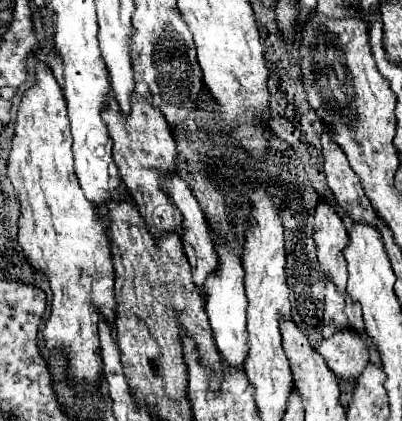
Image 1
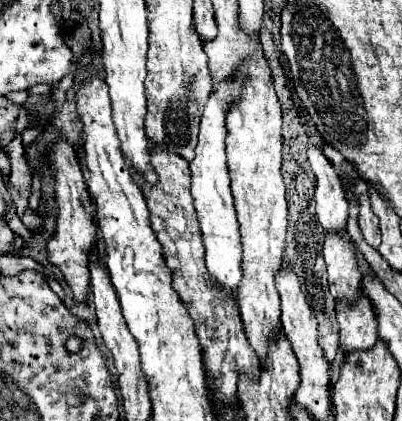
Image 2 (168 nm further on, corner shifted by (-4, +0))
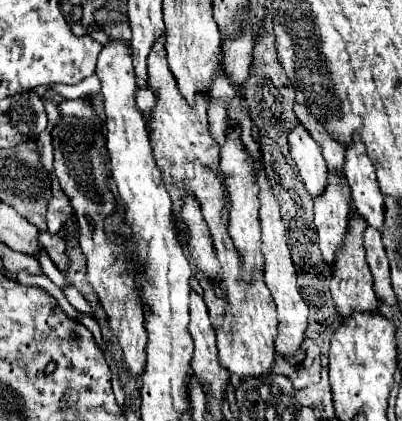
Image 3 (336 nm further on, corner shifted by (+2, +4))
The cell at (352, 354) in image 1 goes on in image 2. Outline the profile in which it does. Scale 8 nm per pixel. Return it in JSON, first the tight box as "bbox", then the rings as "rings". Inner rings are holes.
{"bbox":[336,295,376,353],"rings":[[[360,295],[358,303],[336,303],[336,315],[340,325],[340,347],[344,353],[356,349],[372,349],[376,345],[376,319],[370,301]]]}

